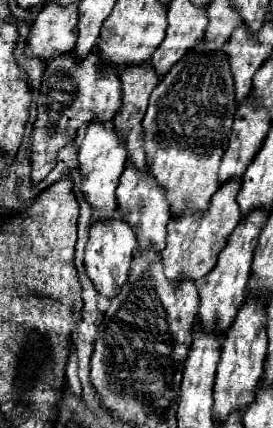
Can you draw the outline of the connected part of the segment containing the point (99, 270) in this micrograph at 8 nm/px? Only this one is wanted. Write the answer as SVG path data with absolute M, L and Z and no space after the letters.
M114 219L106 223L94 223L90 227L90 239L84 249L84 267L90 281L94 283L94 287L102 297L112 299L116 293L120 293L120 287L124 287L128 279L128 269L134 249L136 249L136 235L132 233L128 223Z

